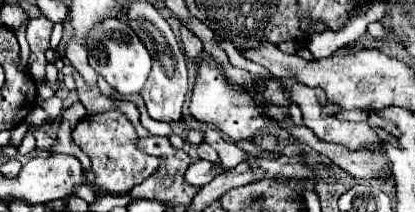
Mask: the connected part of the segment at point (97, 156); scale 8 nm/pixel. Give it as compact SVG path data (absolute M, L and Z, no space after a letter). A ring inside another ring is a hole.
M106 111L100 115L88 115L72 131L74 143L90 157L94 171L94 191L100 195L124 195L134 185L142 183L158 169L158 157L144 153L136 145L136 129L120 111Z

